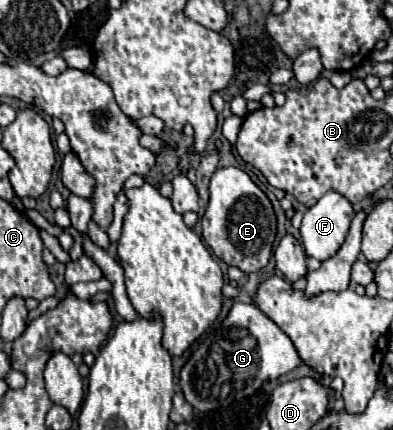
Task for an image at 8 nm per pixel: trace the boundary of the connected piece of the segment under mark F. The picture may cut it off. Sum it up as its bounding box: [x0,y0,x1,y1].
[300,193,354,261]

